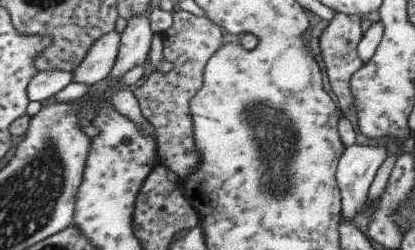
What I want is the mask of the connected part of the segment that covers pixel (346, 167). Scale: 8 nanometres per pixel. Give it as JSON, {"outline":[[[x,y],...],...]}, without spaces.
{"outline":[[[386,145],[344,147],[335,171],[340,193],[341,217],[352,219],[366,200],[375,173],[383,169]]]}

